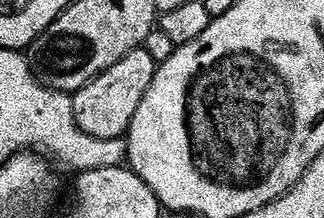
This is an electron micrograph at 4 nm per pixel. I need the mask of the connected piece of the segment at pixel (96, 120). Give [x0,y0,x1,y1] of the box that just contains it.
[71,47,156,140]

